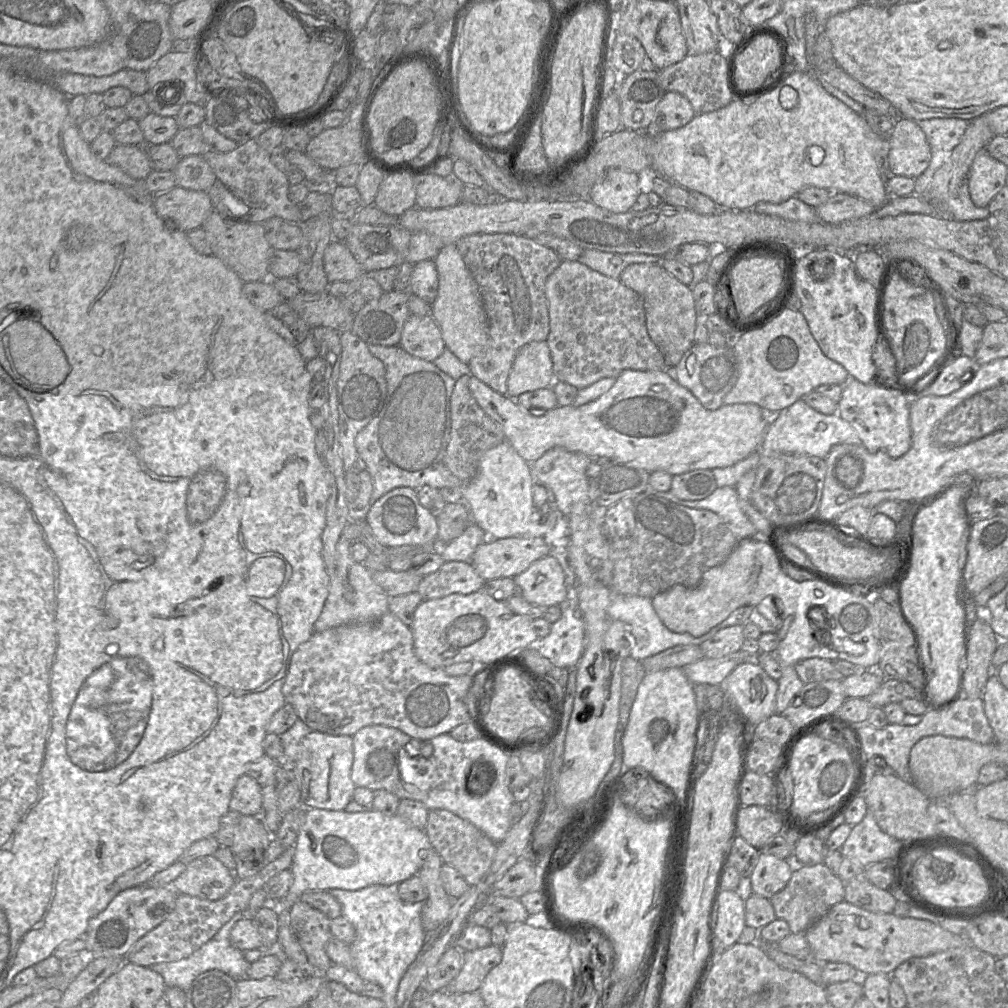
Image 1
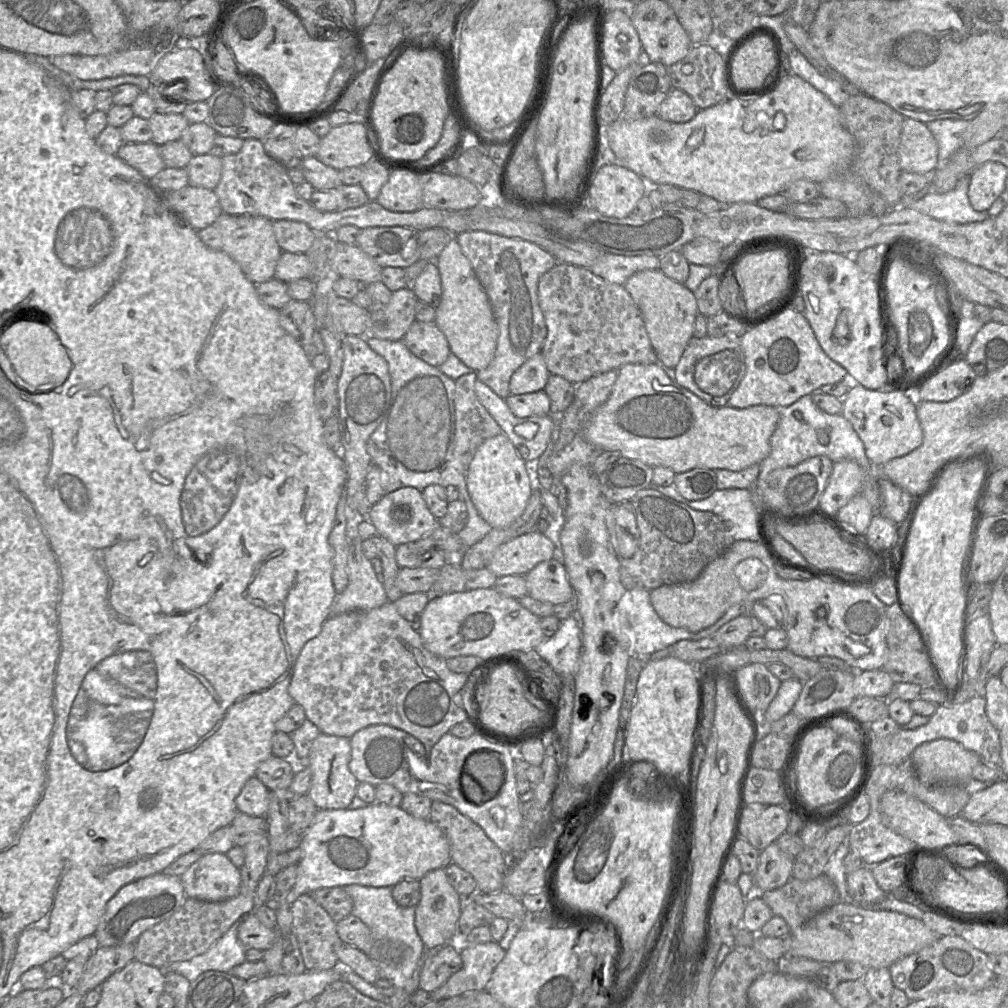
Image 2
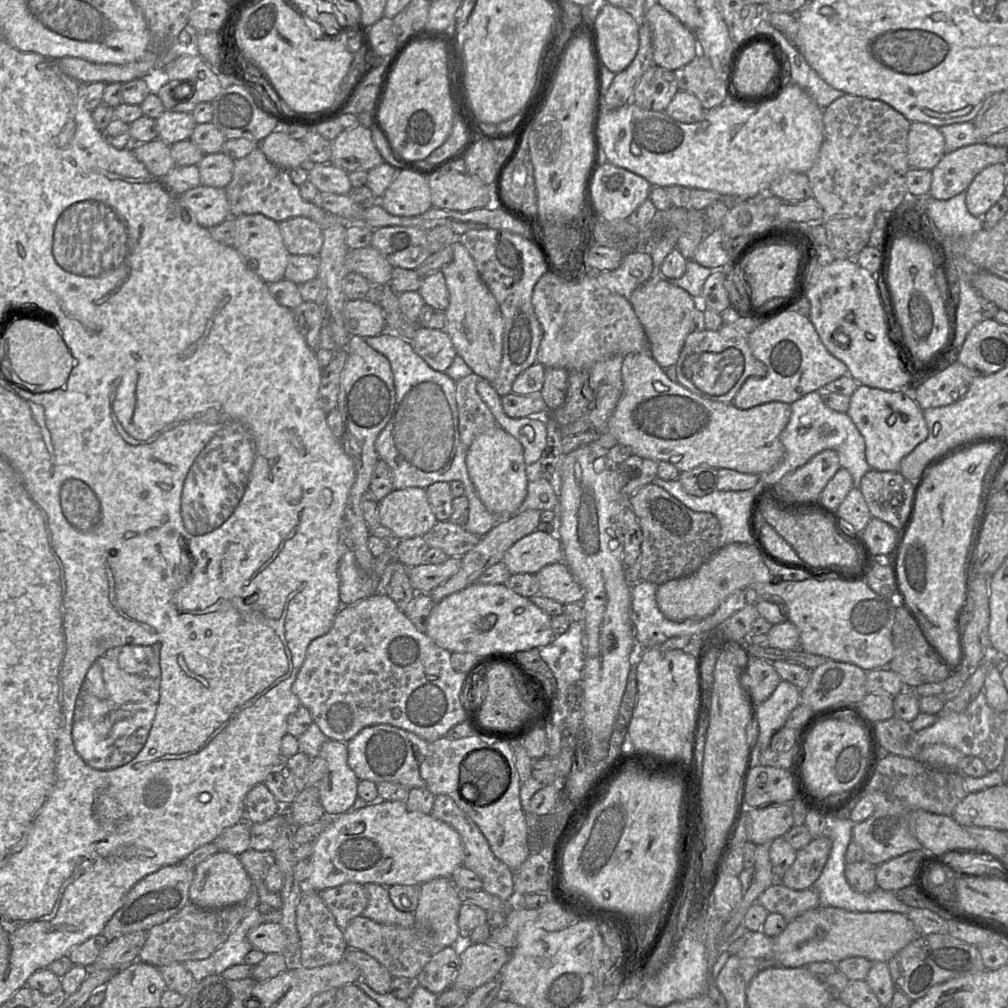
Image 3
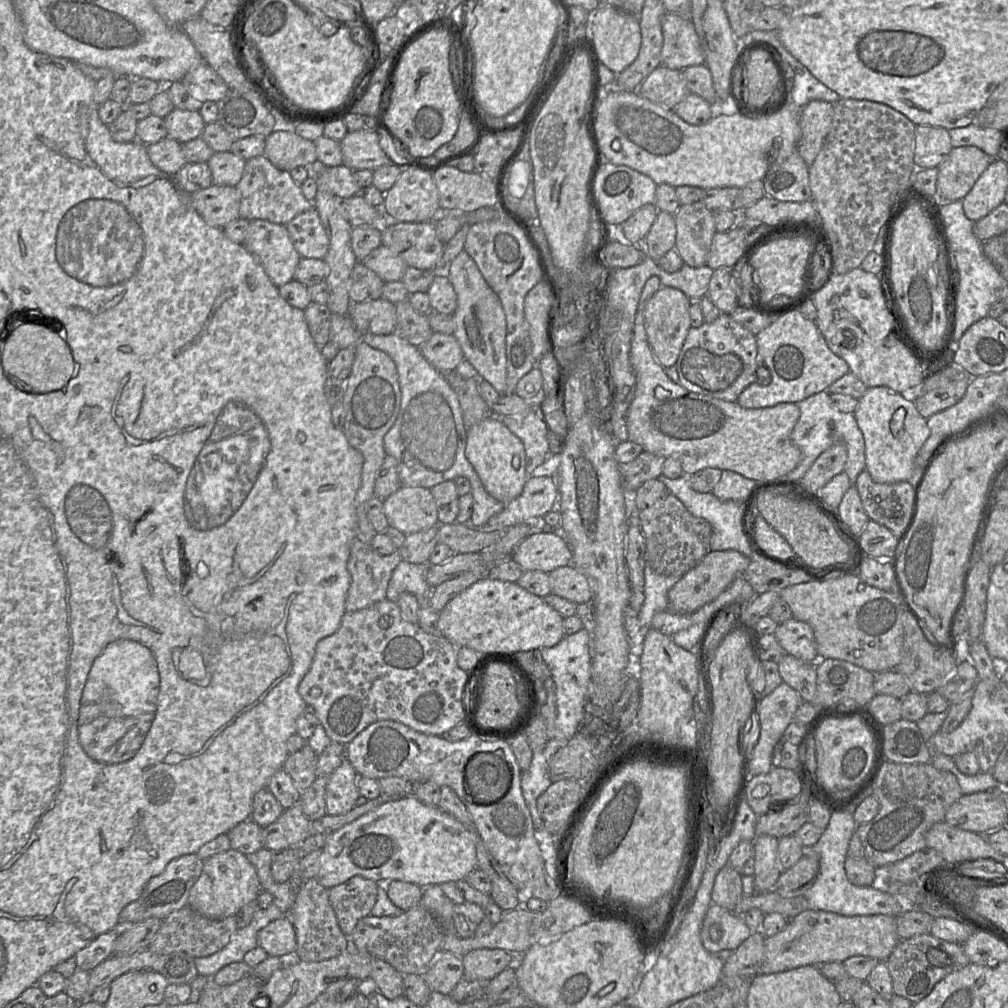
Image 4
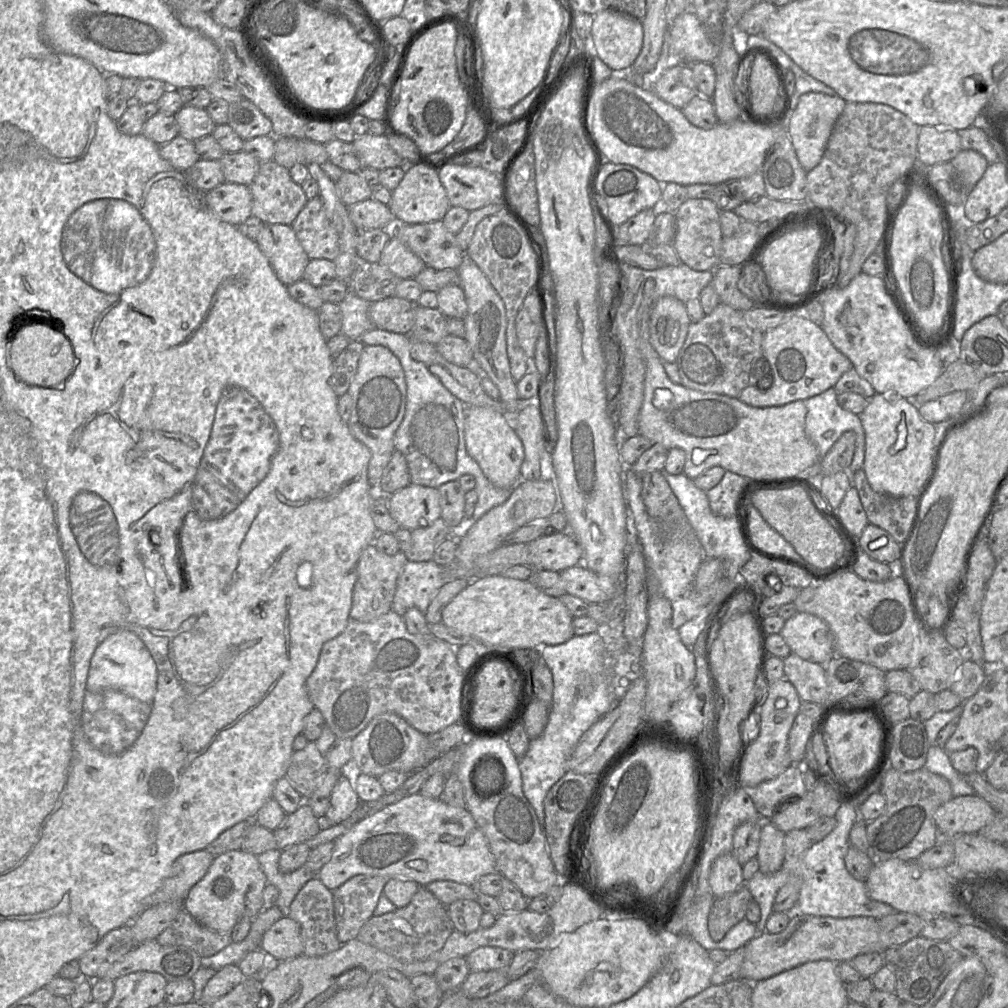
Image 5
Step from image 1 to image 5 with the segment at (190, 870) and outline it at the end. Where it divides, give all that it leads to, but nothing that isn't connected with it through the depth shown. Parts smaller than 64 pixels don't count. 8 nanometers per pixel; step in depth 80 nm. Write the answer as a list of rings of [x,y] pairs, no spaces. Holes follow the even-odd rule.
[[[231,850],[214,857],[207,873],[189,891],[183,908],[201,925],[219,932],[231,933],[243,917],[255,918],[263,910],[266,876],[257,856],[244,850]]]

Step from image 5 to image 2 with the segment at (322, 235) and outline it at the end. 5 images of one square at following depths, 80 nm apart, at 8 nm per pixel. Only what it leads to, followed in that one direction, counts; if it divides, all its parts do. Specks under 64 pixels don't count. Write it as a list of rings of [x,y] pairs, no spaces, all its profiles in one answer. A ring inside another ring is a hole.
[[[274,220],[272,227],[282,251],[305,253],[315,239],[315,231],[302,221]]]

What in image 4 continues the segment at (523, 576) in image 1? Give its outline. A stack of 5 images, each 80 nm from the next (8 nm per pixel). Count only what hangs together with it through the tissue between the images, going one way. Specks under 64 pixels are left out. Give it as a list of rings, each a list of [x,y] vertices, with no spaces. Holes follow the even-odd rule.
[[[573,565],[554,569],[549,573],[551,594],[560,596],[575,604],[590,603],[593,600],[593,585]]]

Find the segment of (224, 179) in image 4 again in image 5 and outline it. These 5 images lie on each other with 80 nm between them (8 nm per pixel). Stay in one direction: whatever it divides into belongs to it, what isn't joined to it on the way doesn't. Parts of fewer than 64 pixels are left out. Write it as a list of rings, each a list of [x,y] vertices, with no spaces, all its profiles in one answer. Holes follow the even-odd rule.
[[[244,151],[224,153],[219,159],[225,182],[249,185],[260,166],[260,160]]]

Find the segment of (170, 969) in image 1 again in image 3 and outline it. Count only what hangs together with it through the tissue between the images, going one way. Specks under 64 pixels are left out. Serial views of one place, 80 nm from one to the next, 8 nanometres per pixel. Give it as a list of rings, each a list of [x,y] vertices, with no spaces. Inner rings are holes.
[[[258,909],[248,912],[227,940],[214,953],[203,960],[183,962],[193,975],[195,983],[210,975],[221,975],[227,968],[244,963],[245,956],[254,949],[247,938],[248,932],[263,923],[280,923],[281,912],[272,909],[263,915]]]

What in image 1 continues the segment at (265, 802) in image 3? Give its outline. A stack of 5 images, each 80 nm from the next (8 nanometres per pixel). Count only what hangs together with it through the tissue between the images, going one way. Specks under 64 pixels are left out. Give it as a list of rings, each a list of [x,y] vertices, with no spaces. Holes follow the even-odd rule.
[[[248,774],[241,775],[233,788],[229,808],[241,815],[259,816],[262,812],[262,787]]]

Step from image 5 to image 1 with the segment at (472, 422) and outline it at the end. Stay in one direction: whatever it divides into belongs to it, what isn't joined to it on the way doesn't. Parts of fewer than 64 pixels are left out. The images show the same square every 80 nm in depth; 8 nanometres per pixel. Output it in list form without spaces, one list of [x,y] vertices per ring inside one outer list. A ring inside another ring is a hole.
[[[504,440],[486,451],[481,457],[475,475],[470,481],[464,483],[461,502],[466,502],[469,505],[470,522],[473,521],[477,524],[486,533],[487,539],[544,537],[551,528],[548,521],[539,524],[541,515],[532,501],[534,483],[530,472],[530,464],[519,456],[507,440]]]

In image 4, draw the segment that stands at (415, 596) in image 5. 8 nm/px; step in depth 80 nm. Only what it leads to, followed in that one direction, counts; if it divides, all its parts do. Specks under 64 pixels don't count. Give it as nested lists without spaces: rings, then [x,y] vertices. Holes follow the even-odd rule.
[[[401,560],[389,581],[387,599],[396,603],[403,592],[408,592],[415,595],[420,602],[427,602],[426,599],[434,588],[426,581],[429,566],[429,562],[414,564]]]

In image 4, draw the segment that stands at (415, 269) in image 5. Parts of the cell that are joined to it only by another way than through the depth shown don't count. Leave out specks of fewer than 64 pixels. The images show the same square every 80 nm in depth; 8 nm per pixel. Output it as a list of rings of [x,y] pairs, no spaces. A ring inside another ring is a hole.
[[[382,244],[359,261],[374,271],[385,283],[401,280],[408,267],[394,251]]]

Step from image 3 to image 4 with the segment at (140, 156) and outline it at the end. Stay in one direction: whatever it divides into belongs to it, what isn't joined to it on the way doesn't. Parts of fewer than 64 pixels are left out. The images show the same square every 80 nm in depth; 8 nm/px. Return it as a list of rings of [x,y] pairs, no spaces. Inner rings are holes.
[[[164,138],[146,147],[151,162],[168,175],[175,175],[187,163],[181,143],[174,139]]]

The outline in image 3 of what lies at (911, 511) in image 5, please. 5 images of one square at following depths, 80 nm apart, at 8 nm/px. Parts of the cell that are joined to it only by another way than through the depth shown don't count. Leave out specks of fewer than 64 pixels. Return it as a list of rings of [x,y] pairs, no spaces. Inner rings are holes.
[[[869,470],[861,479],[860,491],[873,518],[899,529],[907,518],[913,483],[899,472]]]

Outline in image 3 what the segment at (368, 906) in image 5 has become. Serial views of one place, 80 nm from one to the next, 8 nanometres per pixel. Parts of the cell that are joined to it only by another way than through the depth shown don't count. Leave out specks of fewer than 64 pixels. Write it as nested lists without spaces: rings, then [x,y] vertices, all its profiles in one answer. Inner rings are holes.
[[[347,882],[318,893],[334,915],[337,926],[342,930],[354,917],[362,915],[368,904],[364,886],[356,882]]]

